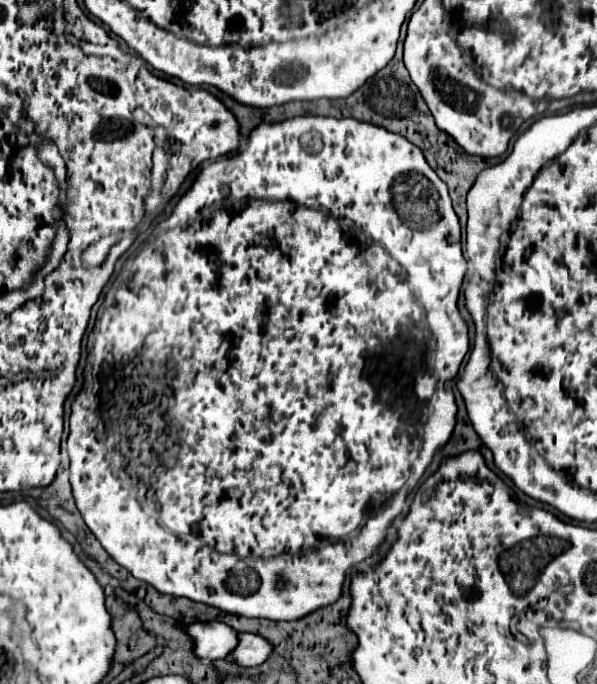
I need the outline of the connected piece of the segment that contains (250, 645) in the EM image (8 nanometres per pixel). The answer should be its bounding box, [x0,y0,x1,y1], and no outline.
[228,634,272,668]

